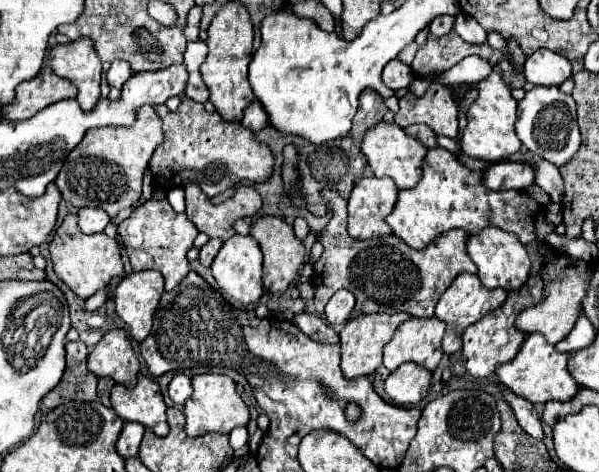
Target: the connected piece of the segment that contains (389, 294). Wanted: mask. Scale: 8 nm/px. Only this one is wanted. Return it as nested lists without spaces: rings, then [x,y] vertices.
[[[323,190],[323,200],[333,210],[333,216],[319,232],[319,240],[325,250],[315,262],[315,272],[311,278],[311,284],[315,286],[313,306],[317,314],[323,314],[329,298],[337,290],[345,288],[353,292],[359,312],[409,312],[411,316],[431,318],[435,316],[435,306],[441,294],[461,272],[477,274],[473,260],[467,256],[467,232],[463,230],[449,230],[447,234],[441,234],[425,250],[413,250],[393,234],[363,242],[351,238],[347,232],[347,200],[331,190]]]

